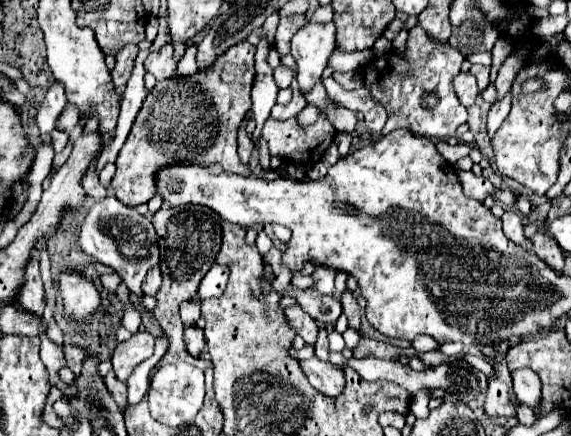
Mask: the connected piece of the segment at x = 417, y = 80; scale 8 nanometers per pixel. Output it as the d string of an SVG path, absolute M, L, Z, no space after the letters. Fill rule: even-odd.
M415 25L409 31L403 55L399 55L397 51L389 51L365 65L363 87L389 113L383 135L403 127L415 135L435 137L435 141L441 137L451 137L455 129L467 121L467 109L459 103L453 89L453 77L459 73L463 61L465 57L459 51L455 51L447 43L435 43L435 39L427 35L427 31Z

